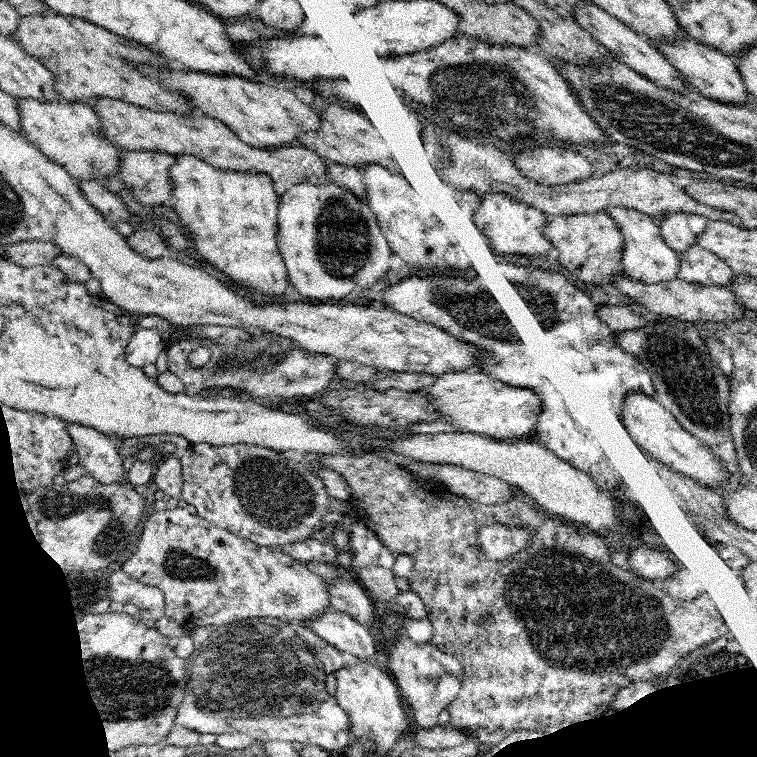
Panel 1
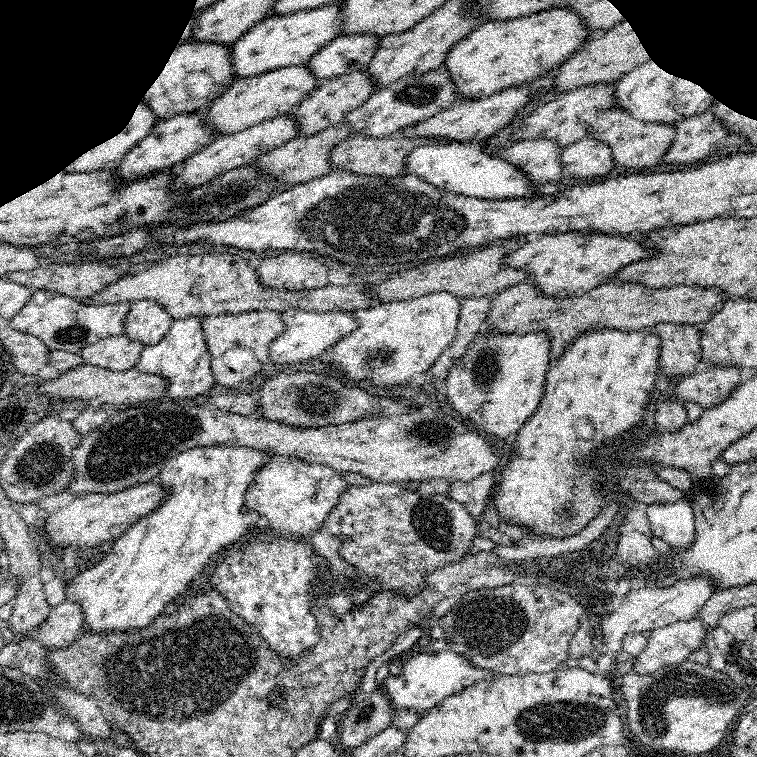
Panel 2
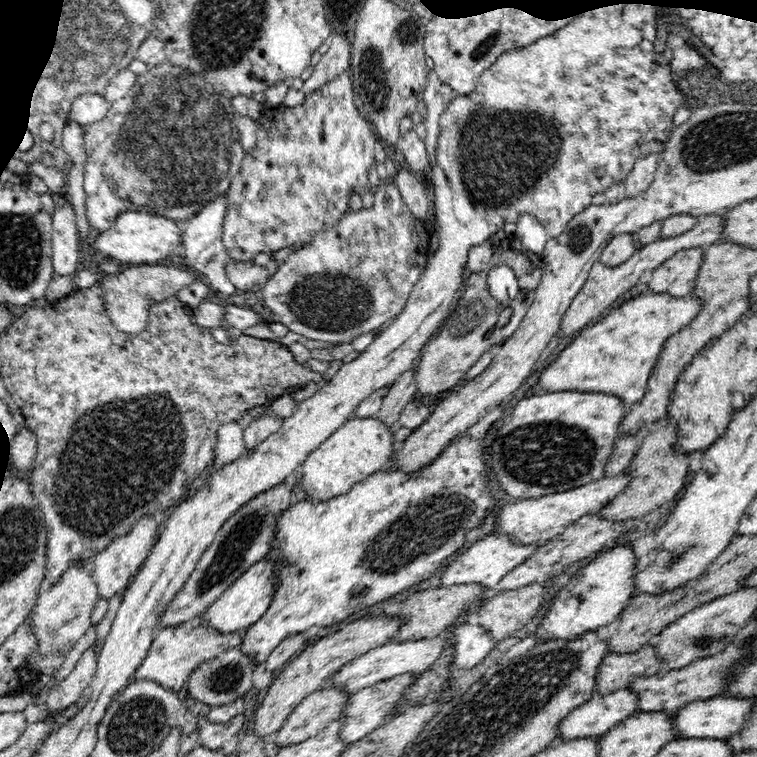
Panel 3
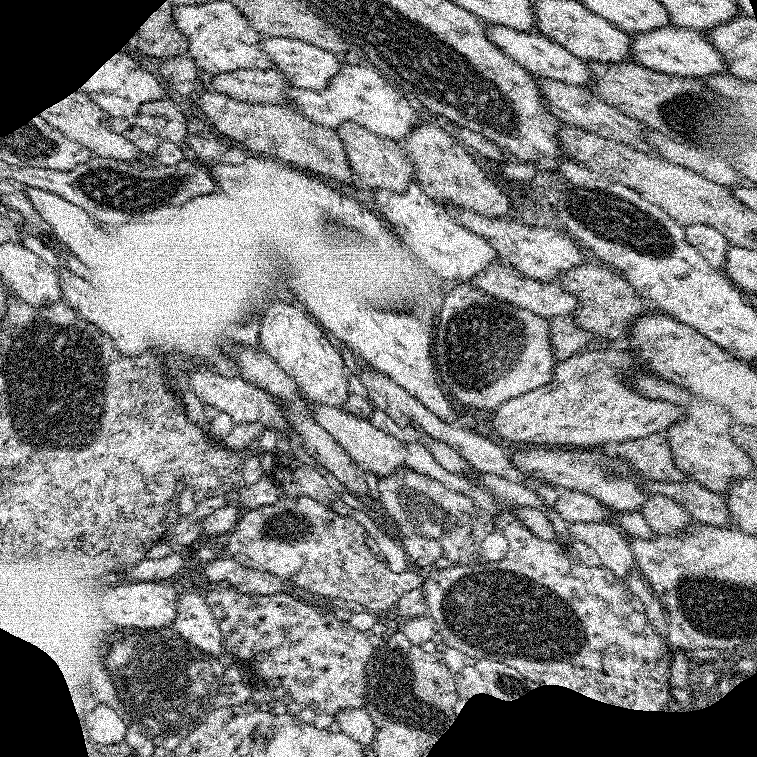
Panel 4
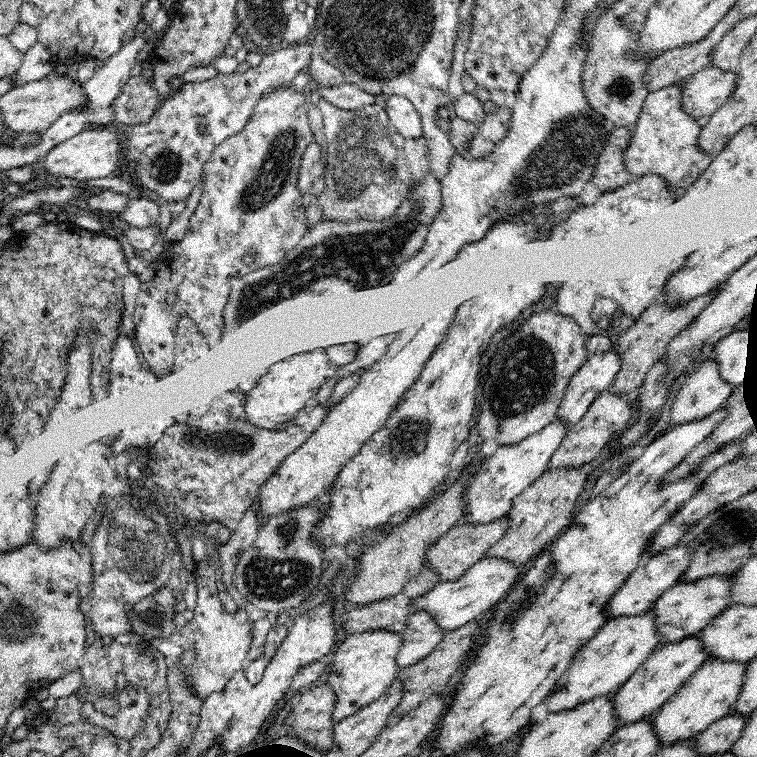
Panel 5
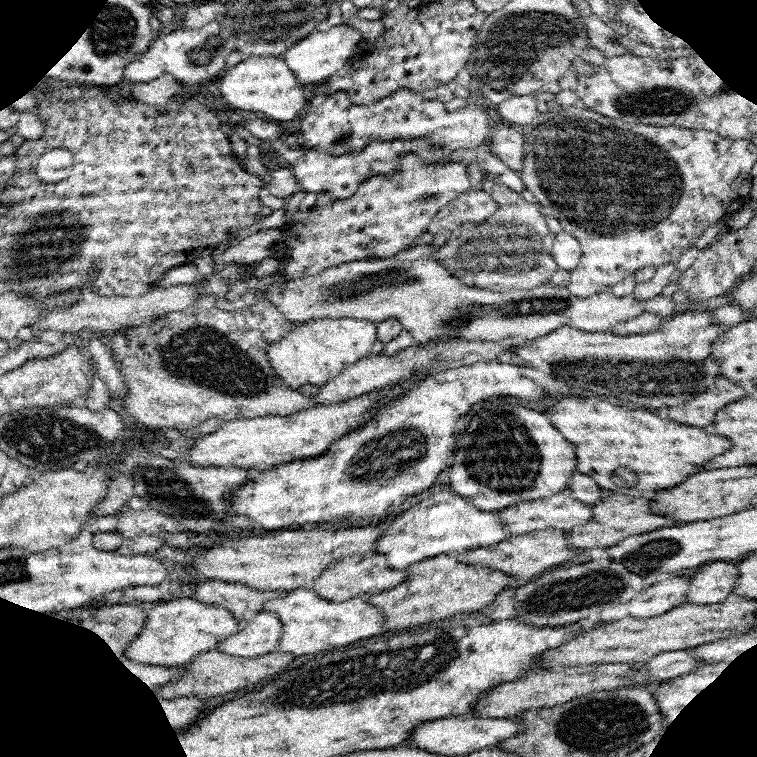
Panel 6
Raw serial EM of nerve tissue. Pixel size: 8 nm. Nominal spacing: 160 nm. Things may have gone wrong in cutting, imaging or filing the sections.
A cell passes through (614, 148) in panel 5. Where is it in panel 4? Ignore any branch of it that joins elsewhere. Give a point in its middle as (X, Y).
(651, 453)

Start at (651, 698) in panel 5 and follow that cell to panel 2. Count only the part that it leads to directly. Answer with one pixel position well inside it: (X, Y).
(192, 74)

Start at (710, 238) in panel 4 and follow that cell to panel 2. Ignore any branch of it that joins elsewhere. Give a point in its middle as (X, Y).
(539, 157)

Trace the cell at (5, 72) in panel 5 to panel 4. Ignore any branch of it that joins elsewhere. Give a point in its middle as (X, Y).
(104, 726)

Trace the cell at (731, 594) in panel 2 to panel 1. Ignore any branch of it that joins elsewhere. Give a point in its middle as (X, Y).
(99, 455)

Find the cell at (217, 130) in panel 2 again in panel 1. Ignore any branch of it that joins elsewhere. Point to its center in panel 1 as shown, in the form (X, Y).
(641, 7)

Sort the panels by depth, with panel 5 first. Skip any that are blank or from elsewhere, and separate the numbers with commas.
5, 6, 4, 3, 1, 2

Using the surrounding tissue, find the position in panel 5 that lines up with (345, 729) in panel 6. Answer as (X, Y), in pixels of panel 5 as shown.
(534, 657)

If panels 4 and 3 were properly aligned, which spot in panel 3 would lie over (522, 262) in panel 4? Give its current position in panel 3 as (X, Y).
(612, 520)

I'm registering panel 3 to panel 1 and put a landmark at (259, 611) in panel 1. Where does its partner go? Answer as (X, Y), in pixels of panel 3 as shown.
(237, 192)

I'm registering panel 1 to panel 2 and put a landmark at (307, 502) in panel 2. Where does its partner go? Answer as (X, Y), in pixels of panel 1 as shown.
(503, 411)

